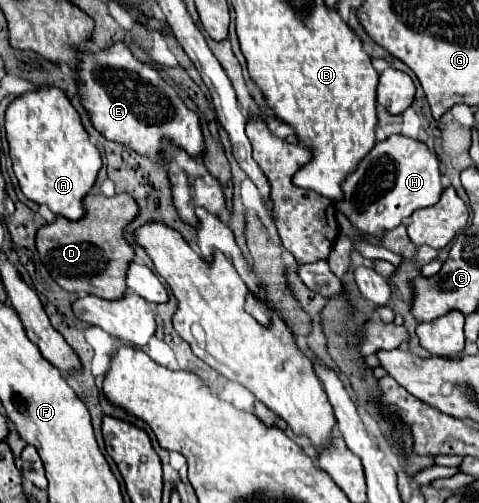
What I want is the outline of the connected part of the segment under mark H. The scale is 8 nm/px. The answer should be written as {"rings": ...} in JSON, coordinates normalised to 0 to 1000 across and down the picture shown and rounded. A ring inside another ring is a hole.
{"rings":[[[820,266],[754,318],[745,338],[716,362],[720,398],[704,414],[762,465],[762,473],[795,473],[804,457],[829,453],[871,414],[904,410],[925,382],[916,310],[879,278],[846,266]]]}

